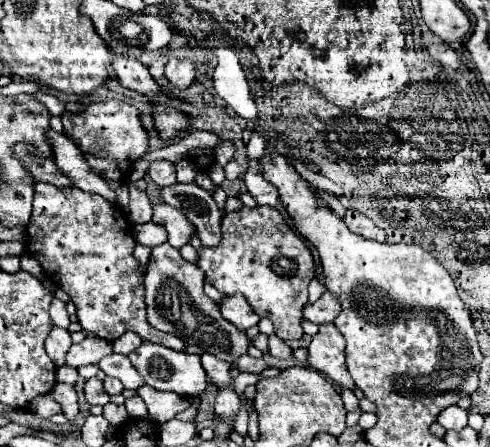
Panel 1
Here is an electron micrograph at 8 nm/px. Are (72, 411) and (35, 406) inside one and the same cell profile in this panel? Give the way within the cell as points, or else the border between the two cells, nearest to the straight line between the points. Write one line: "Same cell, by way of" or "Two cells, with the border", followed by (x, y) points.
Two cells, with the border (50, 394), (50, 397), (52, 397), (54, 401), (57, 401), (61, 405), (62, 412)

